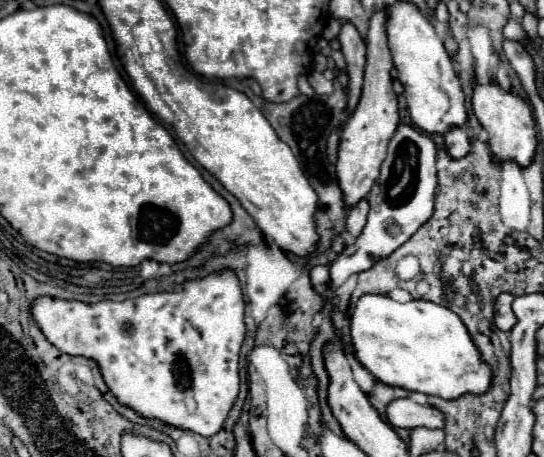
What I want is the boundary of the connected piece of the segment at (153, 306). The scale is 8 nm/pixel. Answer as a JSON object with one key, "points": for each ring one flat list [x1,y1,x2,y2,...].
{"points":[[226,270,218,276,212,274,202,280,184,282,184,288,178,292,156,292,124,302,102,300,96,304,84,304,76,300,38,296,32,302,30,314,42,334,56,348,70,356,94,360,108,390,122,406,132,408,142,418,154,418,174,428,210,438,222,430,238,396,238,354,246,336,244,306,238,278,234,272]]}

